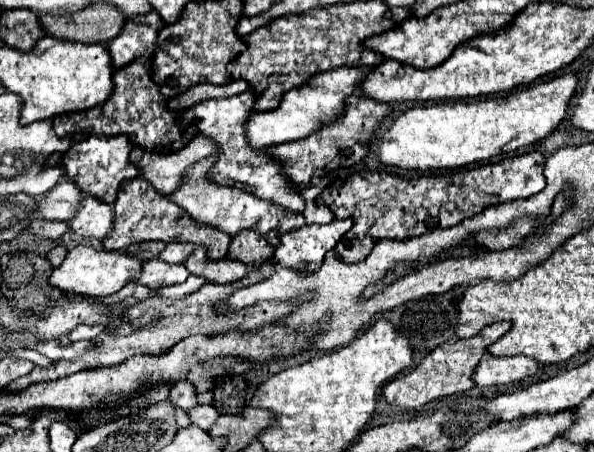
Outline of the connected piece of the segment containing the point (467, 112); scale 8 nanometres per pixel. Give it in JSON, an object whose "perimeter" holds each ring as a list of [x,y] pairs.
{"perimeter":[[[566,73],[544,83],[516,89],[504,95],[474,103],[438,103],[430,107],[412,107],[402,113],[378,143],[376,155],[384,165],[402,169],[450,169],[484,161],[500,153],[510,153],[548,137],[564,119],[568,103],[574,97],[578,77]]]}

